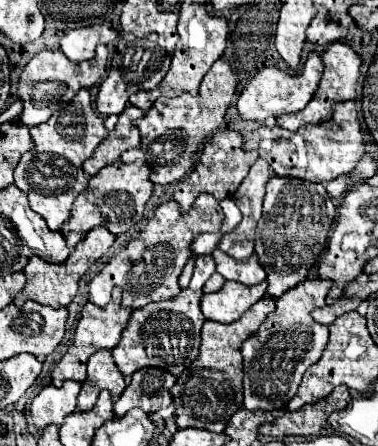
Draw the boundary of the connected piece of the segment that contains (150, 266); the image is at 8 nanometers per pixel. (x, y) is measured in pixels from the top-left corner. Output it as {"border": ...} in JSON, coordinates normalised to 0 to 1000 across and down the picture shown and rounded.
{"border":[[[529,435],[497,480],[481,480],[460,448],[423,457],[407,489],[392,493],[386,516],[370,520],[365,534],[344,538],[339,552],[238,628],[238,673],[259,686],[280,686],[291,677],[291,655],[302,641],[317,641],[328,650],[323,686],[344,691],[376,691],[392,677],[466,664],[476,655],[471,619],[508,574],[513,534],[534,520],[577,520],[587,511],[587,493],[593,475],[582,466],[582,453],[561,435]]]}

